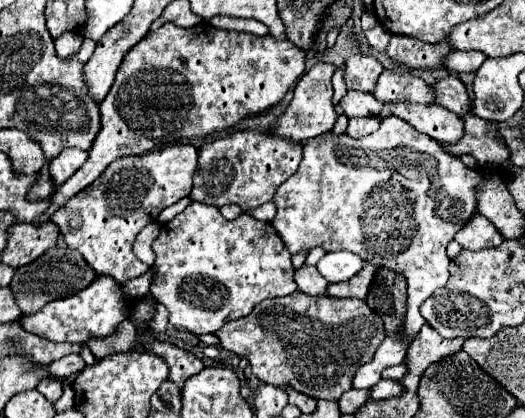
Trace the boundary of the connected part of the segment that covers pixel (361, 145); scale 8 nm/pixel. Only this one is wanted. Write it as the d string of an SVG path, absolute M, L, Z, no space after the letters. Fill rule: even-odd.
M393 114L381 120L379 130L369 136L351 138L349 134L325 132L303 144L301 166L273 194L277 214L271 224L285 242L289 254L309 254L317 246L321 246L325 252L349 250L373 266L401 274L409 284L405 336L387 336L377 349L373 360L359 366L352 387L371 388L380 380L381 371L389 366L401 364L401 360L405 358L409 342L425 324L419 306L449 280L447 244L477 214L477 192L485 178L487 176L481 170L467 168L457 156L445 152L437 140L417 132L409 122Z

